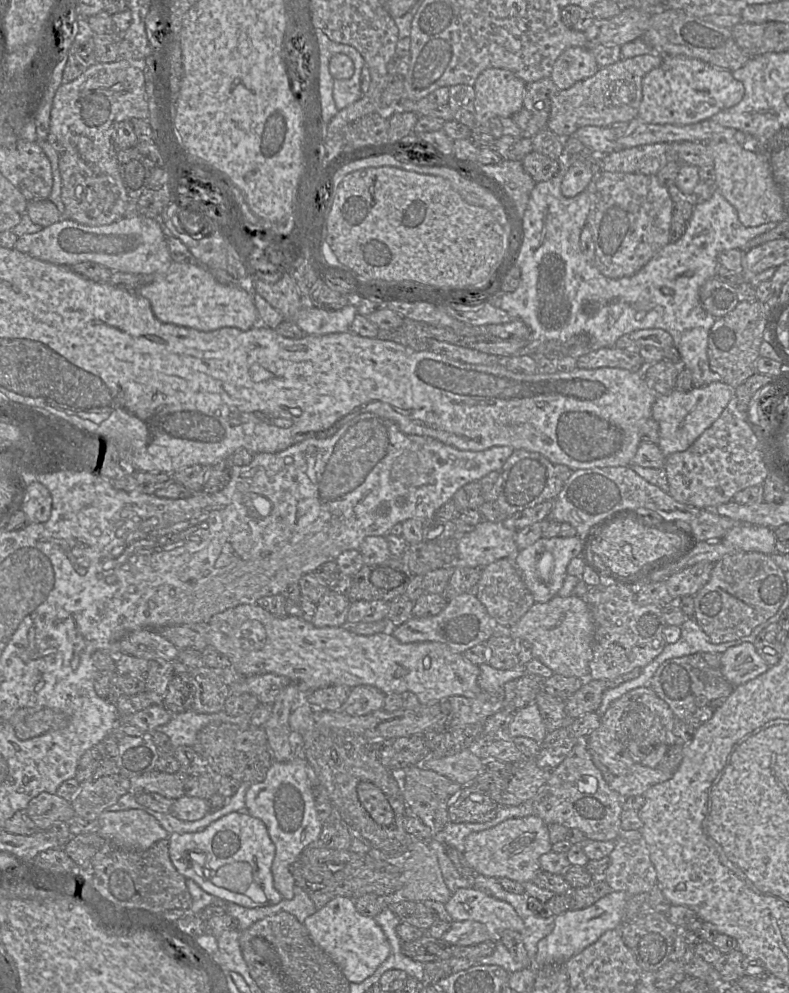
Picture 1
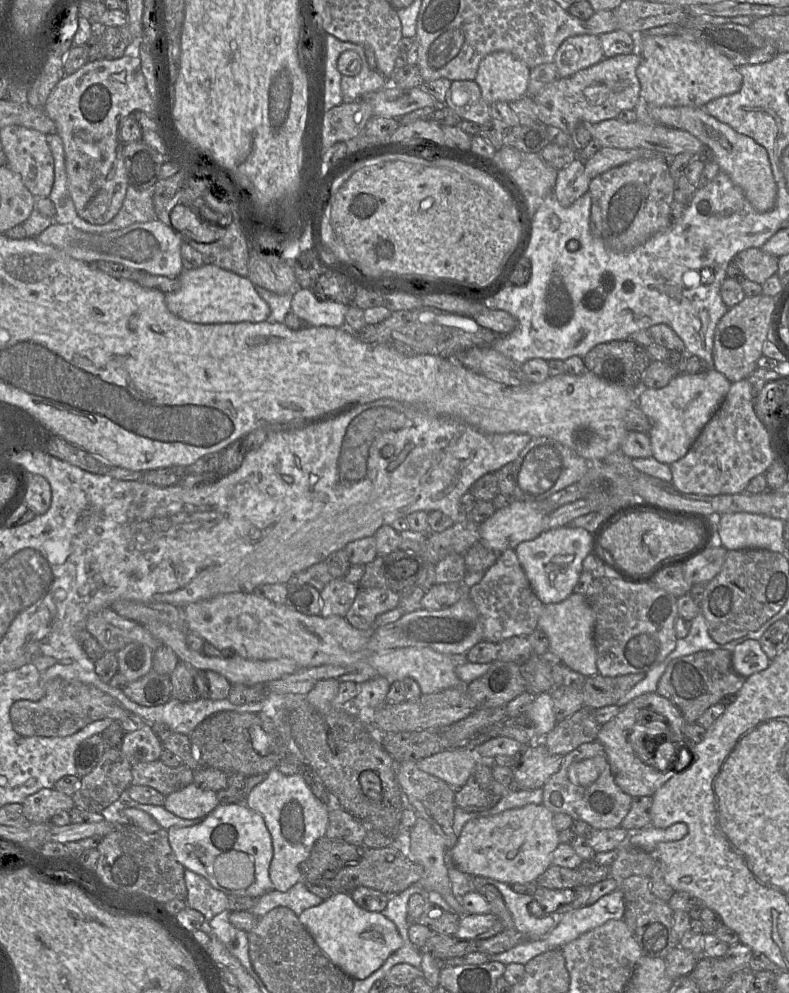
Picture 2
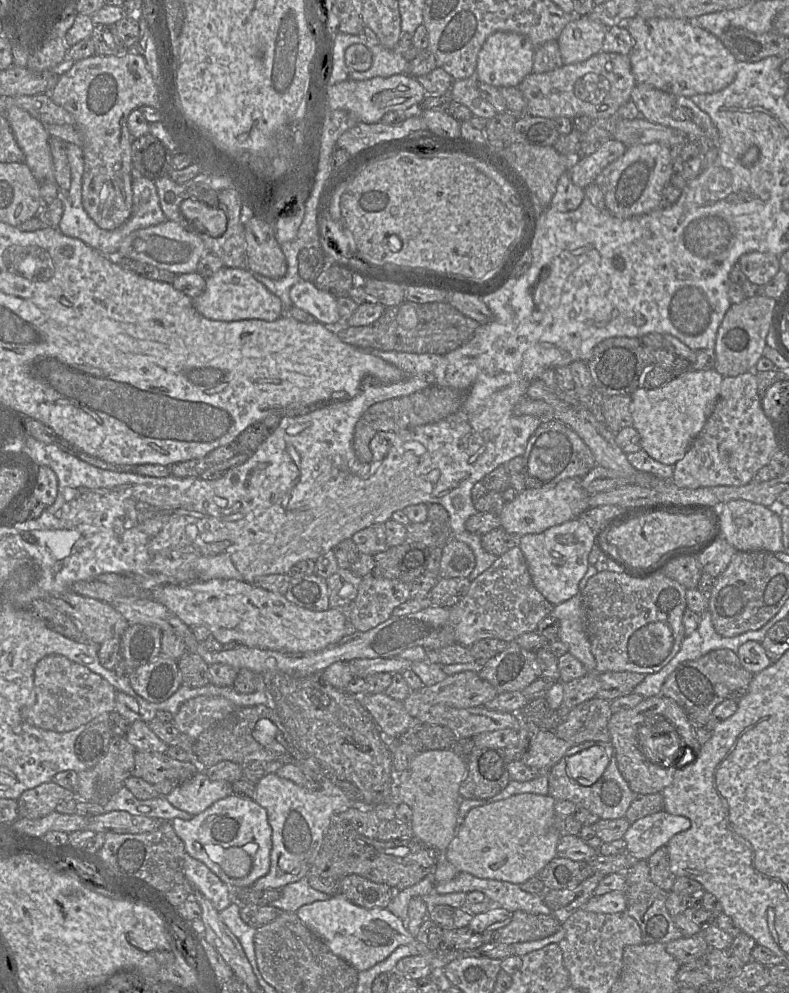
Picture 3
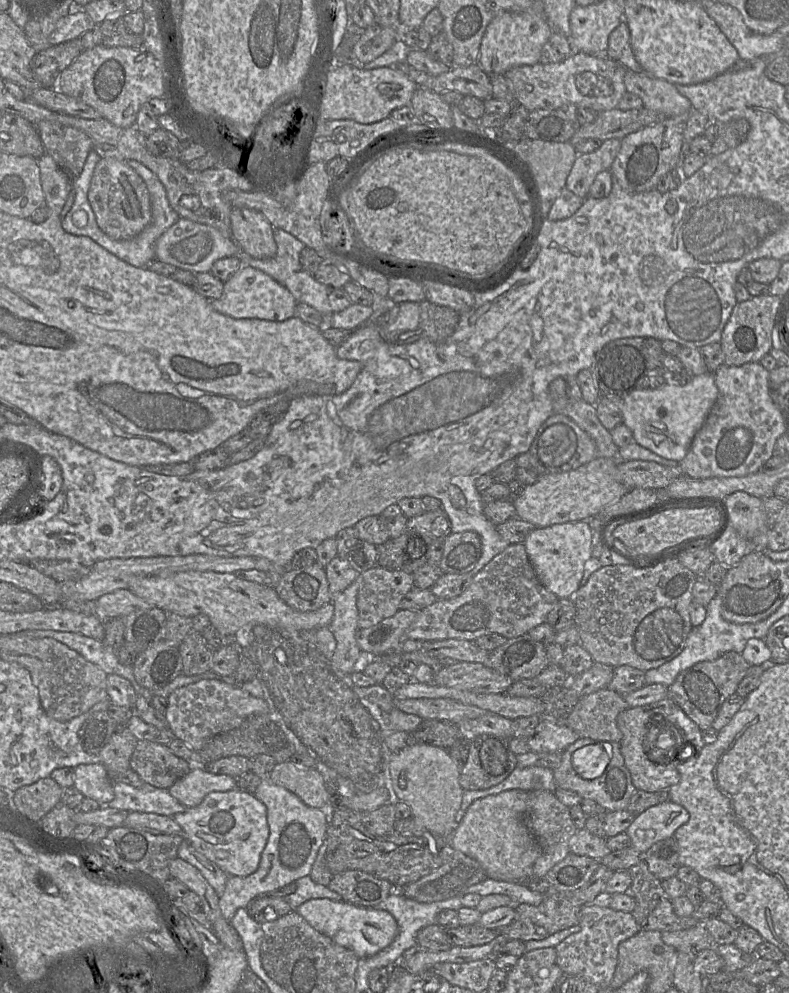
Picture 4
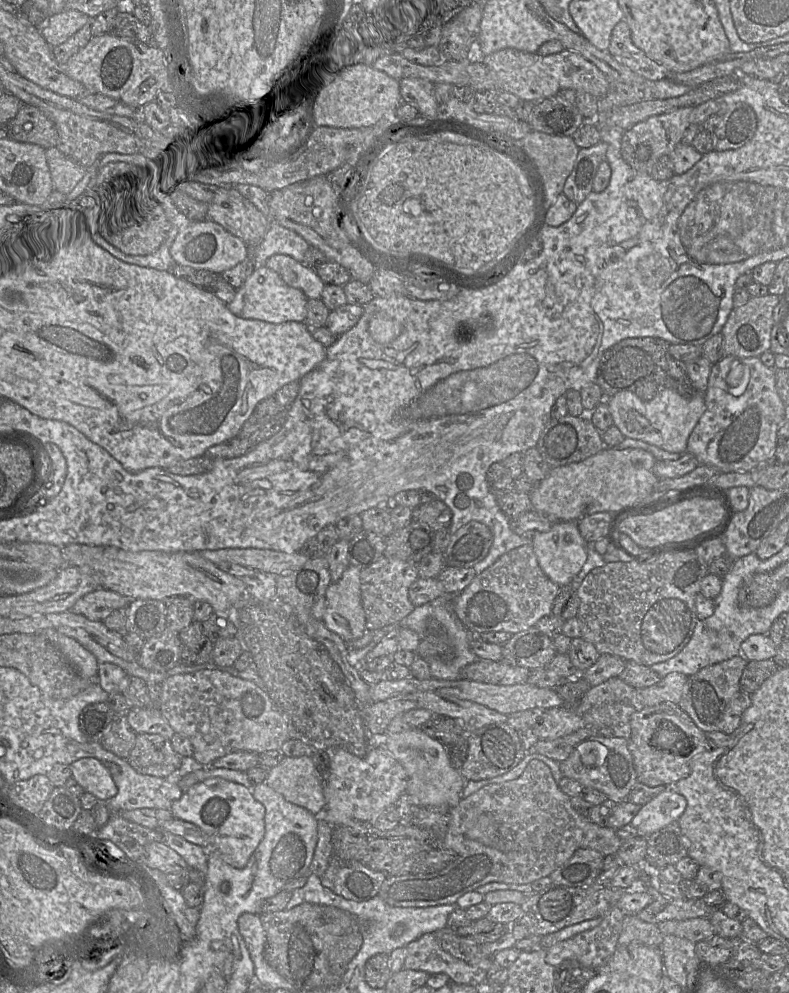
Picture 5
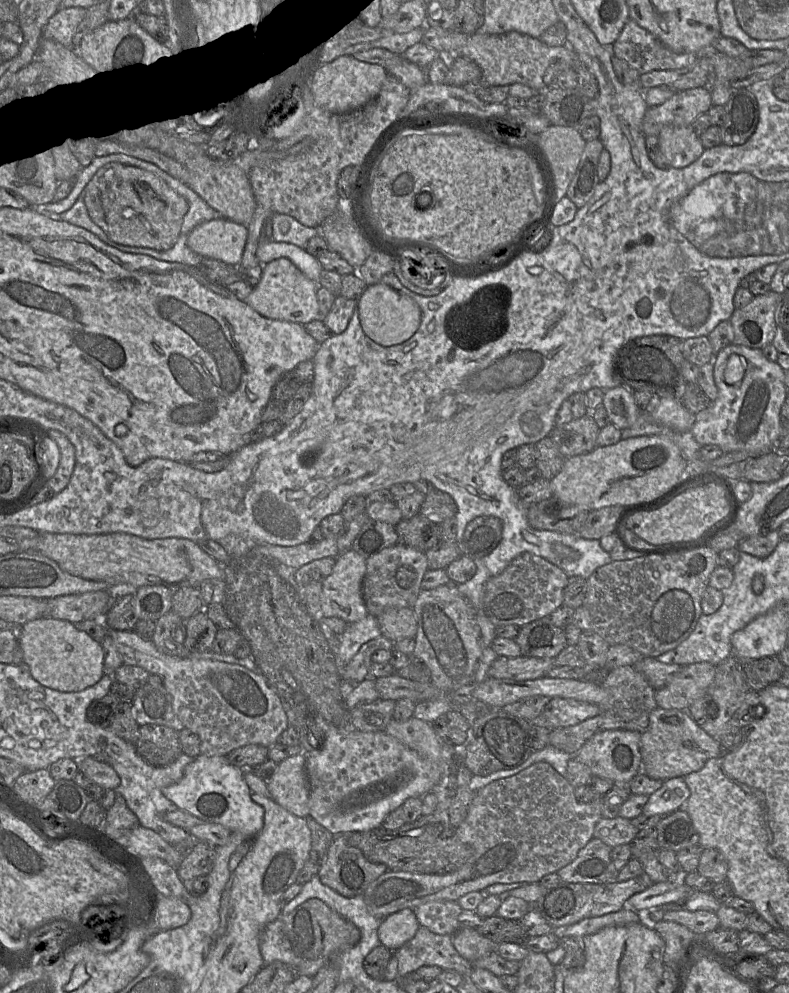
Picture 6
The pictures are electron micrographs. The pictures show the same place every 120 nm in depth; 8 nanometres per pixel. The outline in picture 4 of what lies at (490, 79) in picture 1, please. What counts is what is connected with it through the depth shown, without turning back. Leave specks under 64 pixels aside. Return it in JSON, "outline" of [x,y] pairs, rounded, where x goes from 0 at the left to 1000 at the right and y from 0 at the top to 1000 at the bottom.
{"outline":[[[650,12],[634,13],[613,32],[605,63],[619,76],[639,76],[651,67],[679,64],[700,33],[701,28],[691,17]]]}

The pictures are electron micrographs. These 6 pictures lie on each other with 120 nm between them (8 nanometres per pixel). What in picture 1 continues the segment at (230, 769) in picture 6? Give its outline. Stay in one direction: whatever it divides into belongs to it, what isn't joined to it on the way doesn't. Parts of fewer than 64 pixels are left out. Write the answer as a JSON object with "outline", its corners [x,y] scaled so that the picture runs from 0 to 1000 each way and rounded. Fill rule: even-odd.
{"outline":[[[312,815],[281,822],[256,837],[214,840],[213,846],[221,873],[260,898],[312,914],[349,911],[359,905],[347,893],[343,876],[349,850],[335,828],[317,821]],[[245,857],[260,861],[257,871],[242,864]]]}

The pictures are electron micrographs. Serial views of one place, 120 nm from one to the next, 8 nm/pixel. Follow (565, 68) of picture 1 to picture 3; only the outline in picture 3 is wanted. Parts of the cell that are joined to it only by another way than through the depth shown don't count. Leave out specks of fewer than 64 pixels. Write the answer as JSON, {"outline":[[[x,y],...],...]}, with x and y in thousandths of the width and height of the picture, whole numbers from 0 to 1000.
{"outline":[[[744,15],[730,16],[720,22],[706,39],[714,63],[739,62],[762,52],[771,29]]]}

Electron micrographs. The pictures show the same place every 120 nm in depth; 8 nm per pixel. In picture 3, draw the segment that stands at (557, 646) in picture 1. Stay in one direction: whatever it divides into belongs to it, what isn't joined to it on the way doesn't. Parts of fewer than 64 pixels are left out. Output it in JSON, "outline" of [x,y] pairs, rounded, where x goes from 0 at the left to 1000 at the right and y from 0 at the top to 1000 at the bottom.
{"outline":[[[731,598],[703,609],[698,619],[708,626],[707,644],[720,650],[720,657],[731,663],[745,677],[755,676],[755,665],[749,657],[743,615],[736,599]]]}

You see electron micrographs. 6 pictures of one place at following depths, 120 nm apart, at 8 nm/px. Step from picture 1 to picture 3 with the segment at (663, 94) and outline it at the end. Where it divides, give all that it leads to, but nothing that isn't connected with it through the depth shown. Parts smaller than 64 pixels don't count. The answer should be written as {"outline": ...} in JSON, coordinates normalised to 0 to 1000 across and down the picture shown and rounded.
{"outline":[[[806,15],[792,26],[802,38],[798,52],[801,73],[807,84],[861,97],[910,93],[932,80],[934,60],[909,36],[880,21],[857,18],[815,18]]]}

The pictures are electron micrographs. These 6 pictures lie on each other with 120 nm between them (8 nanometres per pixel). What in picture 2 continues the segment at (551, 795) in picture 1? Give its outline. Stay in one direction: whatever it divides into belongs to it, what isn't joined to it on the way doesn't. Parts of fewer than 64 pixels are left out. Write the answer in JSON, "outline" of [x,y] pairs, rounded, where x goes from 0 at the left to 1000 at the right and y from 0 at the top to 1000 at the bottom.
{"outline":[[[758,746],[736,749],[714,761],[708,776],[695,784],[687,796],[687,810],[701,820],[720,820],[728,827],[740,827],[752,835],[785,833],[802,805],[779,789],[767,755]]]}

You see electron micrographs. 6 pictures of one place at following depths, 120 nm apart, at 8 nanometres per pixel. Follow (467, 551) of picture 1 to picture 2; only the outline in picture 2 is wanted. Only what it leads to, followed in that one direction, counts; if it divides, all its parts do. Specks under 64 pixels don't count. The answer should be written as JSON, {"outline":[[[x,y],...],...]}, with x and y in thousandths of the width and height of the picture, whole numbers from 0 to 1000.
{"outline":[[[692,503],[651,504],[607,529],[608,546],[630,558],[653,553],[660,546],[682,541],[688,536],[689,522],[701,515]]]}

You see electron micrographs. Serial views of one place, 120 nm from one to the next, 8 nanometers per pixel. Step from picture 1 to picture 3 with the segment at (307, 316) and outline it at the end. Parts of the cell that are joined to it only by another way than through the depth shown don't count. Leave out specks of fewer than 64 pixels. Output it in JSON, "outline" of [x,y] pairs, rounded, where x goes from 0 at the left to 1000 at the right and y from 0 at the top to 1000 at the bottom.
{"outline":[[[381,281],[369,289],[366,298],[374,308],[392,314],[408,326],[423,326],[432,320],[427,300],[394,283]]]}

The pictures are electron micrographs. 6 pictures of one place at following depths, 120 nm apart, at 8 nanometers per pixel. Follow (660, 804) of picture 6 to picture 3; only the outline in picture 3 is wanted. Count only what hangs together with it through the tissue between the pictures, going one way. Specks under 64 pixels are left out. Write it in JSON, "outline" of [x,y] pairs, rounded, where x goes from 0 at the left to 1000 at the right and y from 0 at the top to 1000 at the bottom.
{"outline":[[[837,817],[817,822],[798,830],[791,841],[795,859],[805,866],[816,866],[837,853],[844,852],[849,845],[875,834],[875,826]]]}

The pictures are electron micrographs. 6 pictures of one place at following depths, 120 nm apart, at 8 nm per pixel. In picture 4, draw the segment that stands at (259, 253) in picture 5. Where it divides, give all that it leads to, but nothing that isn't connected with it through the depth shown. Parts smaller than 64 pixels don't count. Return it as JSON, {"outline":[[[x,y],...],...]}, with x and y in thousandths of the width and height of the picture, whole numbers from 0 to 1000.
{"outline":[[[347,231],[346,238],[351,247],[351,254],[347,259],[324,261],[304,257],[307,268],[316,267],[326,270],[360,288],[361,283],[370,276],[383,272],[379,259],[387,247],[357,231]]]}

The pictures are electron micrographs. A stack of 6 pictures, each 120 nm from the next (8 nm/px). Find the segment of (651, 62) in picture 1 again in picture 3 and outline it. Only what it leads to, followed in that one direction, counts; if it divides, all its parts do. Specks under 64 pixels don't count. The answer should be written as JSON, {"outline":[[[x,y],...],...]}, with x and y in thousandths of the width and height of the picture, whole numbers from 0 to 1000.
{"outline":[[[762,51],[739,62],[715,64],[710,68],[691,74],[674,73],[662,81],[657,89],[667,100],[668,115],[673,117],[700,121],[707,118],[726,120],[731,117],[745,117],[758,121],[781,116],[785,108],[800,100],[800,93],[806,85],[797,55]]]}

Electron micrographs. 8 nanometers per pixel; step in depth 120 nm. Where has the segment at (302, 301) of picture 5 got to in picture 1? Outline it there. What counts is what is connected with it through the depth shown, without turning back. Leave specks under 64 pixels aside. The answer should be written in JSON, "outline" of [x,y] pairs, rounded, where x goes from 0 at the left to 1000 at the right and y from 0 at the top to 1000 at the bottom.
{"outline":[[[218,263],[212,272],[188,278],[194,278],[194,282],[179,288],[174,295],[190,303],[196,319],[207,325],[219,325],[253,333],[270,333],[283,329],[299,329],[312,333],[323,327],[330,327],[327,326],[328,313],[318,296],[302,287],[276,284],[266,273],[251,264],[223,265]]]}

